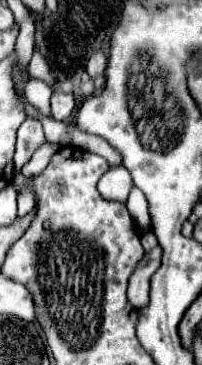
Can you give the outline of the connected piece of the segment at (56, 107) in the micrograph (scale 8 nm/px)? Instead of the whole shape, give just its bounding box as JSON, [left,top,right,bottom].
[52,92,74,120]

